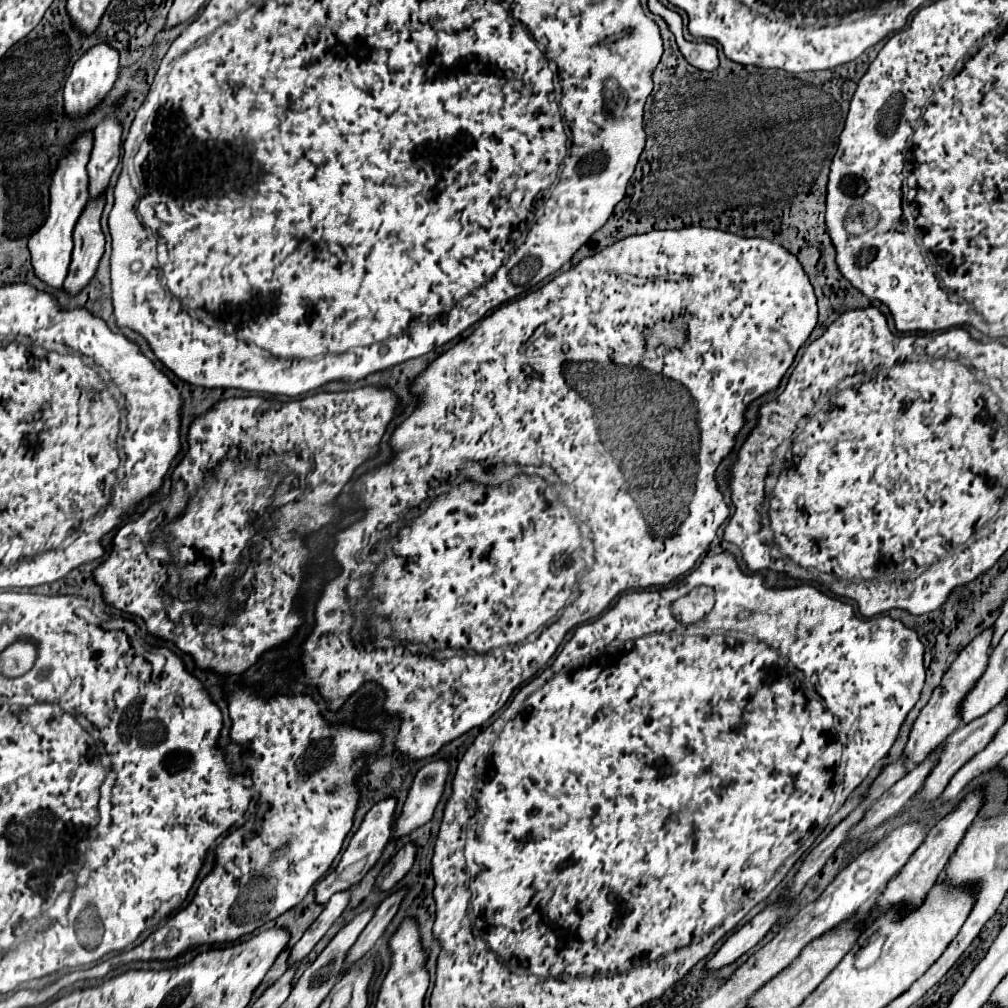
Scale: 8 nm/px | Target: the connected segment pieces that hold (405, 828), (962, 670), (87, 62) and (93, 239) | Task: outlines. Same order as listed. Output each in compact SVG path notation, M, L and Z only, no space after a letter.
M445 760L427 762L415 776L401 816L391 826L391 842L409 836L413 830L425 826L435 812L443 794L449 764Z
M987 628L985 632L981 632L971 644L967 644L967 648L963 648L963 652L955 658L955 662L951 664L951 668L945 672L939 688L933 692L931 700L927 702L927 706L921 710L919 718L913 724L913 730L909 734L909 742L903 750L903 758L907 760L907 766L917 766L921 764L929 754L933 754L943 742L945 738L957 730L957 726L961 724L957 712L959 712L959 700L963 700L963 696L971 690L971 684L975 684L975 680L983 674L983 668L987 668L987 660L989 660L989 644L991 644L991 632L993 628Z
M97 44L89 48L73 66L67 82L65 82L65 112L71 116L81 116L91 110L95 104L103 100L103 96L111 90L113 82L119 74L119 52L109 44Z
M97 196L87 202L83 214L79 216L75 230L73 230L73 260L69 266L69 274L65 278L63 288L75 296L81 288L87 286L91 276L97 270L97 264L103 256L105 236L101 232L99 220L105 206L105 196Z

